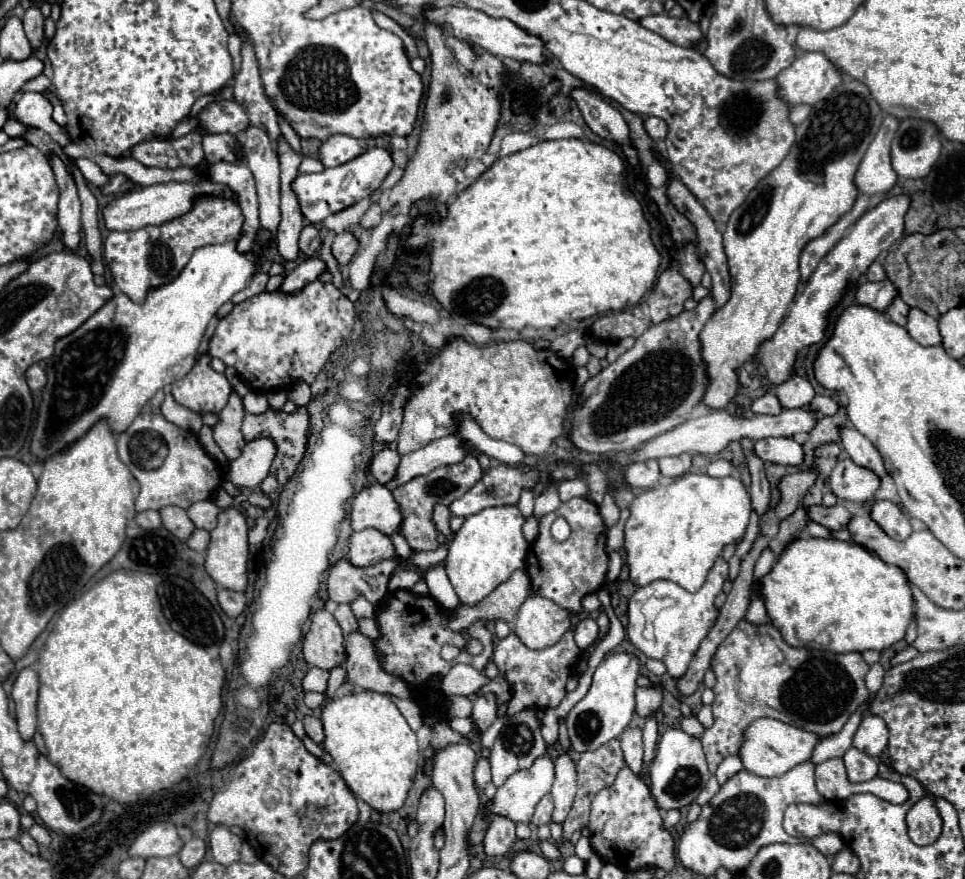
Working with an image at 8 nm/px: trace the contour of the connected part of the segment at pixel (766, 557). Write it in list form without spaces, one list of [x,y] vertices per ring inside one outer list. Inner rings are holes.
[[[767,547],[763,553],[761,553],[761,557],[759,557],[759,561],[757,561],[757,565],[755,565],[755,583],[753,583],[753,593],[757,593],[759,591],[759,587],[757,587],[757,579],[761,579],[771,567],[773,567],[773,563],[775,563],[775,553],[771,551],[771,547]]]

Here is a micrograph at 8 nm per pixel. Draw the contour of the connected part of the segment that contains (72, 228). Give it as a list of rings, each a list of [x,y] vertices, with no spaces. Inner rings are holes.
[[[51,153],[49,159],[51,159],[51,167],[61,191],[57,219],[63,231],[63,243],[65,247],[75,249],[79,245],[79,231],[81,231],[81,201],[77,195],[77,185],[59,155]]]

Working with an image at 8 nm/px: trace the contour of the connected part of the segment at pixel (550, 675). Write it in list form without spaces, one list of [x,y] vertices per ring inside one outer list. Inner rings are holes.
[[[569,629],[563,639],[553,645],[553,647],[547,647],[547,649],[541,649],[541,651],[533,651],[533,649],[527,649],[517,635],[509,635],[505,639],[501,639],[493,651],[493,663],[497,665],[499,673],[507,679],[507,683],[511,685],[511,699],[507,703],[507,715],[505,717],[499,717],[491,727],[489,731],[497,733],[501,731],[501,727],[517,713],[521,713],[523,709],[547,709],[547,707],[557,707],[561,703],[561,699],[565,697],[565,683],[571,675],[571,669],[569,667],[575,667],[579,655],[581,655],[581,649],[575,645],[573,641],[573,629]]]

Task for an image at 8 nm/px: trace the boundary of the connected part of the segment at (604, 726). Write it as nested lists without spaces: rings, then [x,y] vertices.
[[[613,653],[593,673],[593,683],[587,695],[569,711],[565,725],[569,729],[571,747],[577,753],[595,751],[613,737],[619,737],[629,727],[635,713],[635,687],[639,675],[639,659],[629,653]]]

